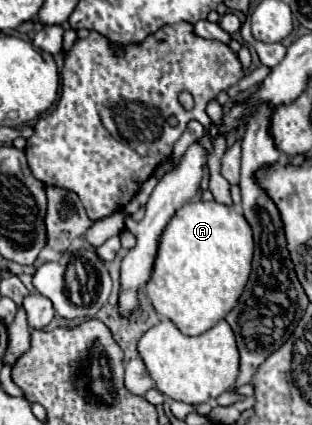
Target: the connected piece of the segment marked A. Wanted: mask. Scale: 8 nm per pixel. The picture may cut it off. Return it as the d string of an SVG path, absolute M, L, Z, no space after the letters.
M216 201L186 203L168 221L160 237L150 279L144 285L146 295L152 301L152 307L156 309L158 315L170 319L184 335L200 335L208 331L218 321L222 321L226 313L230 313L230 309L236 305L238 297L242 295L242 289L250 275L252 249L254 249L252 229L236 207L226 207Z

